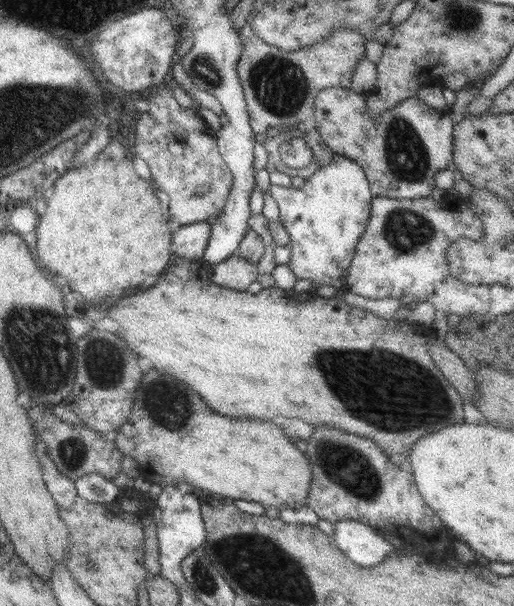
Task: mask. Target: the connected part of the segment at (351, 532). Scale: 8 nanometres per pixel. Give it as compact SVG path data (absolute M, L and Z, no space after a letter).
M354 520L334 524L332 538L336 548L361 567L374 566L396 551L392 544L383 540L379 531Z

